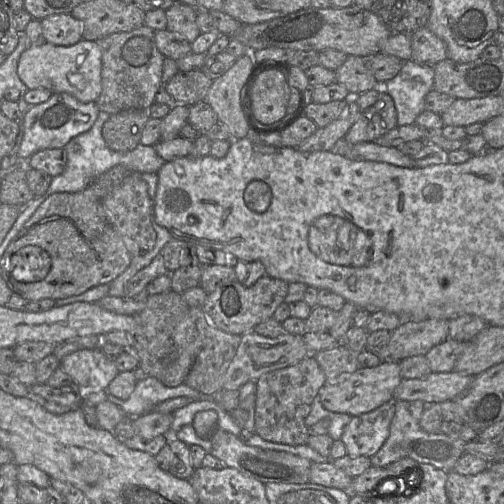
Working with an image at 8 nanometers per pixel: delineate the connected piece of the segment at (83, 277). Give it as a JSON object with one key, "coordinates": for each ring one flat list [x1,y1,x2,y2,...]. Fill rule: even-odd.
{"coordinates":[[117,165,100,174,80,192,58,192,46,197,2,256,3,277,13,293,28,302,67,298,82,294,94,286,109,284,127,269,131,255,121,237,107,221,102,201,129,173,132,172]]}

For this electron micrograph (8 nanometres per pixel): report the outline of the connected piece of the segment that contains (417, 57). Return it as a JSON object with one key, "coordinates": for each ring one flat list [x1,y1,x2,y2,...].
{"coordinates":[[427,26,411,34,411,60,417,64,434,67,448,58,445,42]]}

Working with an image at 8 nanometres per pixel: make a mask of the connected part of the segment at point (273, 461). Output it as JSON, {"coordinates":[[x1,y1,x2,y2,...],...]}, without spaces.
{"coordinates":[[220,428,209,438,212,444,211,454,221,460,225,466,234,468,243,475,254,478,264,485,267,483,306,483,309,482,312,462,295,454,266,450,247,445,239,437]]}

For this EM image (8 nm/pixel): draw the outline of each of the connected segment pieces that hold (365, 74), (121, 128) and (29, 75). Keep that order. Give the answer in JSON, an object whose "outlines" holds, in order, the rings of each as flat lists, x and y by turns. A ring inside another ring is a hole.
{"outlines":[[[348,56,336,71,336,82,345,86,352,96,381,87,370,72,366,60,359,56]],[[130,109,111,114,102,127,102,137,107,147,116,152,135,149,150,118,148,109]],[[81,39,72,46,48,42,30,45,20,56,18,76,28,89,44,88,54,93,68,93,83,103,96,102,102,91,102,50,96,41]]]}

